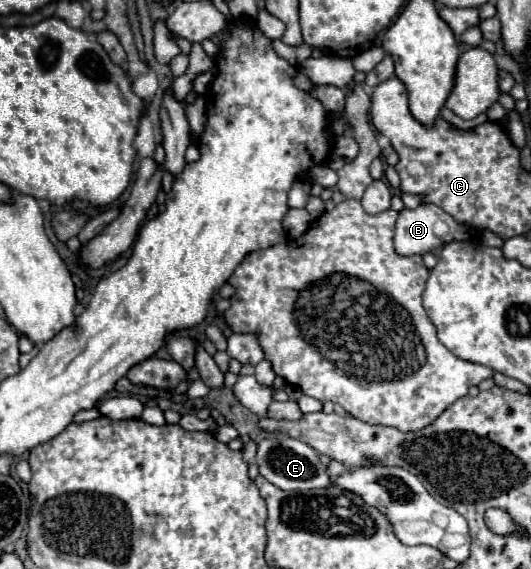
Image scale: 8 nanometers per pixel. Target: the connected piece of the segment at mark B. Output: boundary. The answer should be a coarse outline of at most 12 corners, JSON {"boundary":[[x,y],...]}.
{"boundary":[[435,204],[401,210],[395,252],[423,256],[469,228]]}

